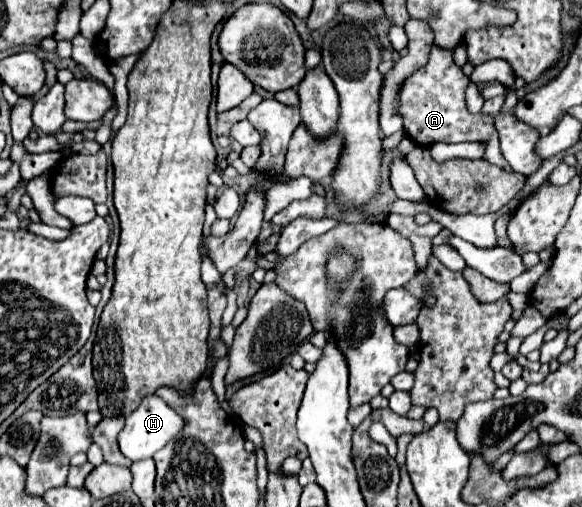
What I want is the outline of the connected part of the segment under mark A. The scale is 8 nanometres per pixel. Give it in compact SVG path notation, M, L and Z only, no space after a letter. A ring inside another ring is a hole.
M433 46L429 62L415 70L397 92L397 114L403 116L403 128L417 146L433 146L437 142L481 142L485 144L485 156L489 164L501 166L513 172L499 150L499 136L495 126L483 114L471 114L465 106L465 90L469 78L453 62L453 54L437 50Z

